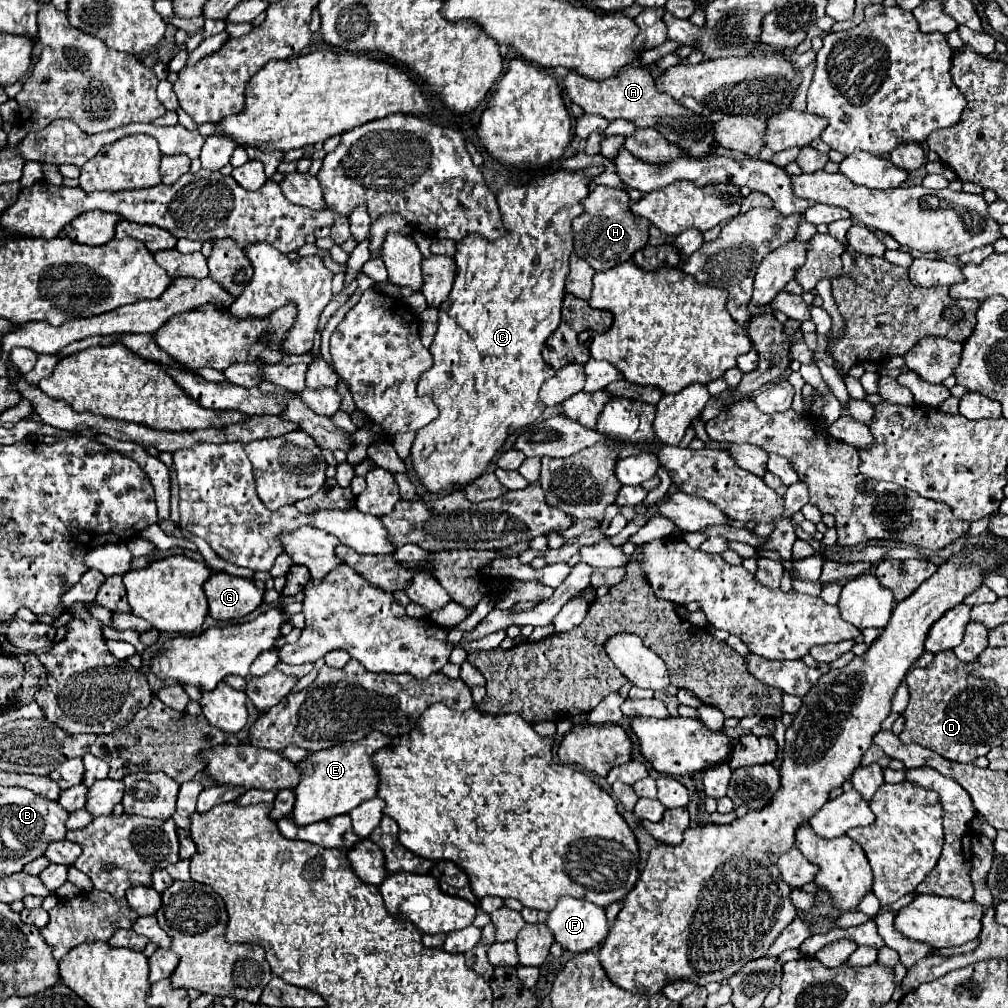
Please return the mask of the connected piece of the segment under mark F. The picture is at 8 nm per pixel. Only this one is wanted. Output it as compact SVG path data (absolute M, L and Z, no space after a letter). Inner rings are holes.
M573 897L559 899L557 907L549 913L547 927L553 931L555 941L573 953L599 947L609 933L605 909L591 901Z

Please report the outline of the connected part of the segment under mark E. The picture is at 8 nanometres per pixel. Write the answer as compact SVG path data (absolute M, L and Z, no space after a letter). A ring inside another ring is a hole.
M371 731L367 737L355 743L335 745L331 749L321 749L309 753L303 761L297 763L297 773L301 775L299 785L293 789L295 807L291 811L291 819L297 827L311 825L315 821L323 821L327 817L343 815L361 805L367 799L377 795L377 771L371 765L371 755L391 743L391 737Z

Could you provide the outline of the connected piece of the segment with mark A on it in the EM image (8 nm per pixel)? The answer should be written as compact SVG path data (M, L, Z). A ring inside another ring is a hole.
M627 65L621 69L621 73L605 81L593 81L589 77L579 75L575 69L569 69L567 75L563 77L563 85L565 85L565 93L569 95L569 99L581 105L585 113L603 115L609 121L617 117L631 119L637 127L657 127L659 133L667 137L667 141L687 149L689 153L695 153L695 157L709 153L715 145L713 121L707 119L707 111L697 115L685 109L681 103L677 103L671 95L659 93L655 89L655 77L645 67Z

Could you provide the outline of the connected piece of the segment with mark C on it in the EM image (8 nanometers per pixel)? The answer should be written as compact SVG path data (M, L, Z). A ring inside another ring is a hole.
M589 167L579 173L555 171L545 175L545 187L537 183L515 185L507 183L497 195L501 219L507 229L503 241L483 241L483 237L469 237L457 243L455 263L457 275L453 289L439 307L439 329L429 347L433 367L425 371L417 385L417 395L431 395L439 407L439 417L417 431L411 447L411 467L429 495L451 493L475 481L491 465L493 457L503 449L509 433L535 423L545 405L537 393L555 369L545 363L541 351L547 339L561 323L561 305L565 295L565 277L569 273L569 255L573 251L571 221L583 213L581 199L587 197L589 181L601 173L603 167Z

